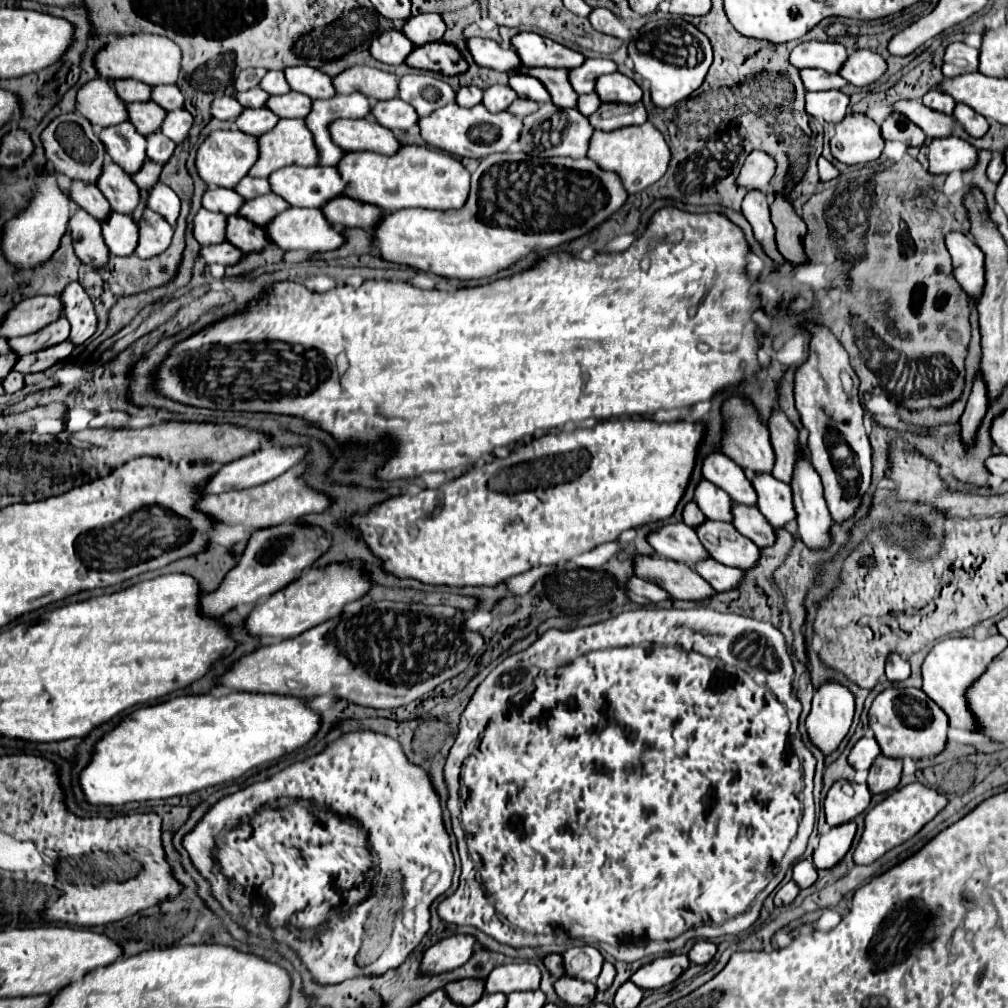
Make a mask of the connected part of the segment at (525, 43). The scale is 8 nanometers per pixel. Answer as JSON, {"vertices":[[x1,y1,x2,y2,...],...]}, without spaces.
{"vertices":[[522,32,512,38,512,44,528,68,566,68,572,70,584,64,584,56,576,50,570,50,550,38,544,38,534,32]]}

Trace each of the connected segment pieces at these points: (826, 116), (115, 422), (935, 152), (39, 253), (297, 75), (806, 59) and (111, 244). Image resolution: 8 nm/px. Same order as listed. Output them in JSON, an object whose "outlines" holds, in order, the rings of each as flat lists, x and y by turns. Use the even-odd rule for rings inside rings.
{"outlines":[[[826,90,826,92,808,92,806,94,806,110,814,118,822,118,826,122,840,122,846,114,850,98,842,90]],[[114,410,106,416,100,416,100,422,98,422,98,414,92,418,90,426,114,426,114,428,128,428,132,416,126,414,126,412,120,412,120,410]],[[958,136,936,138,928,144,928,162,932,174,950,174,952,170,968,170,976,162,976,148]],[[54,174,36,176,34,182,36,182,36,196,30,202,30,206,20,216,12,218,4,226,2,250,8,258,8,262,12,262,14,266,20,266,20,268,28,268,28,266,34,268,36,264,48,260,52,256,52,252,56,250,56,246,60,244,60,238,66,232,66,226,70,220,70,202,56,186,56,176],[20,252,22,252,22,256,18,256]],[[292,66,292,68,286,68,284,74,292,90,308,94,312,100,332,98,338,94,332,84,332,78,312,66]],[[802,42,792,54,790,62,798,68,822,68,826,72,840,72,848,60,848,50,838,42]],[[112,212,112,218,102,222,102,234,110,254,114,256,130,256,138,246,138,226,126,214]]]}

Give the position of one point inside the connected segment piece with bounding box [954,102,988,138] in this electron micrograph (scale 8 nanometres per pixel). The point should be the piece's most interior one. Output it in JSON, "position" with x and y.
{"position":[975,124]}

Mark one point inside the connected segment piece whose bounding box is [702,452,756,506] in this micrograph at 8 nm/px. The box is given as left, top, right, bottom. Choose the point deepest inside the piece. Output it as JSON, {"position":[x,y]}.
{"position":[719,469]}

